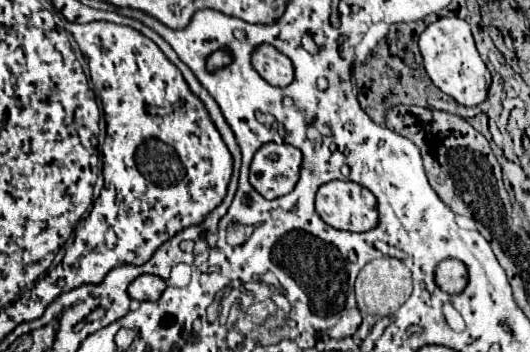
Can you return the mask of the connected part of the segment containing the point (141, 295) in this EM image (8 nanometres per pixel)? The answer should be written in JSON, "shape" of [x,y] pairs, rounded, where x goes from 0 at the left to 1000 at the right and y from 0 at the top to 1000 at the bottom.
{"shape":[[[262,781],[240,821],[247,849],[258,855],[296,855],[311,827],[311,798],[296,781]]]}

